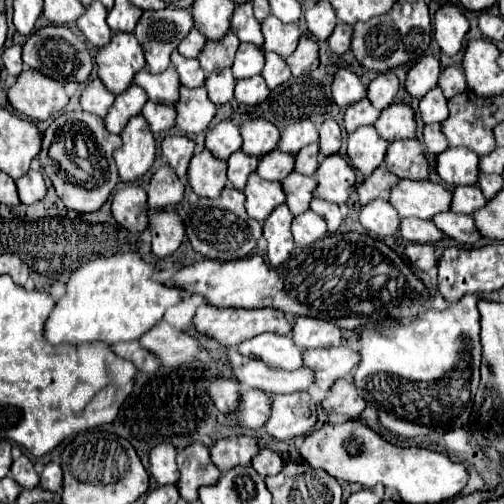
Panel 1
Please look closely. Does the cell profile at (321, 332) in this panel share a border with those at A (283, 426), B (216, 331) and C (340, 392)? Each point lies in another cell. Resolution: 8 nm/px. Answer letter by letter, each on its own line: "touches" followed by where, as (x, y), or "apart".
A: apart
B: touches (292, 327)
C: apart

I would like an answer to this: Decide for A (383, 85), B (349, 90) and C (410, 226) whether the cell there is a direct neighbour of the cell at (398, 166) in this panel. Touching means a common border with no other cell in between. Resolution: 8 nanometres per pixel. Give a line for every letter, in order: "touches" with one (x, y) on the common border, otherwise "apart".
A: apart
B: apart
C: apart

